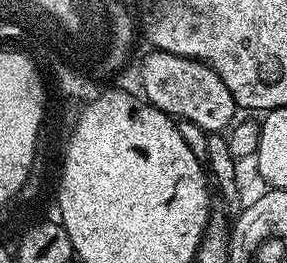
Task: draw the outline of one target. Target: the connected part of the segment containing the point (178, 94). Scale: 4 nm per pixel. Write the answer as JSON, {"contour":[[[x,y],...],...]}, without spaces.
{"contour":[[[160,49],[148,52],[148,54],[138,68],[141,83],[144,84],[143,97],[150,104],[156,105],[162,113],[169,114],[172,119],[197,123],[197,127],[204,129],[207,134],[223,133],[236,120],[237,106],[233,95],[229,95],[229,87],[225,87],[225,83],[221,83],[221,75],[217,75],[217,71],[213,71],[211,66],[205,64],[204,61],[195,60],[194,57],[173,55]]]}

